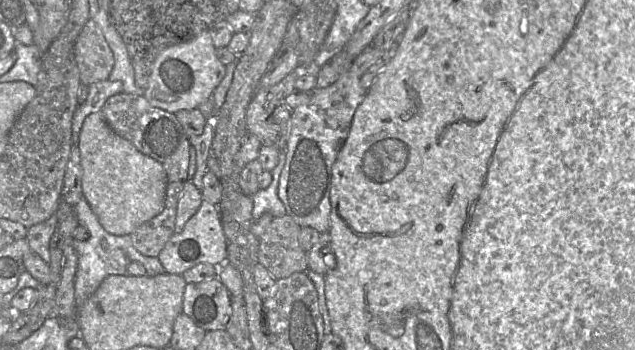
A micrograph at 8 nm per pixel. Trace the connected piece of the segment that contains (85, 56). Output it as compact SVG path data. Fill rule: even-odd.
M89 19L74 46L80 81L84 85L107 80L114 66L114 55L100 27Z

